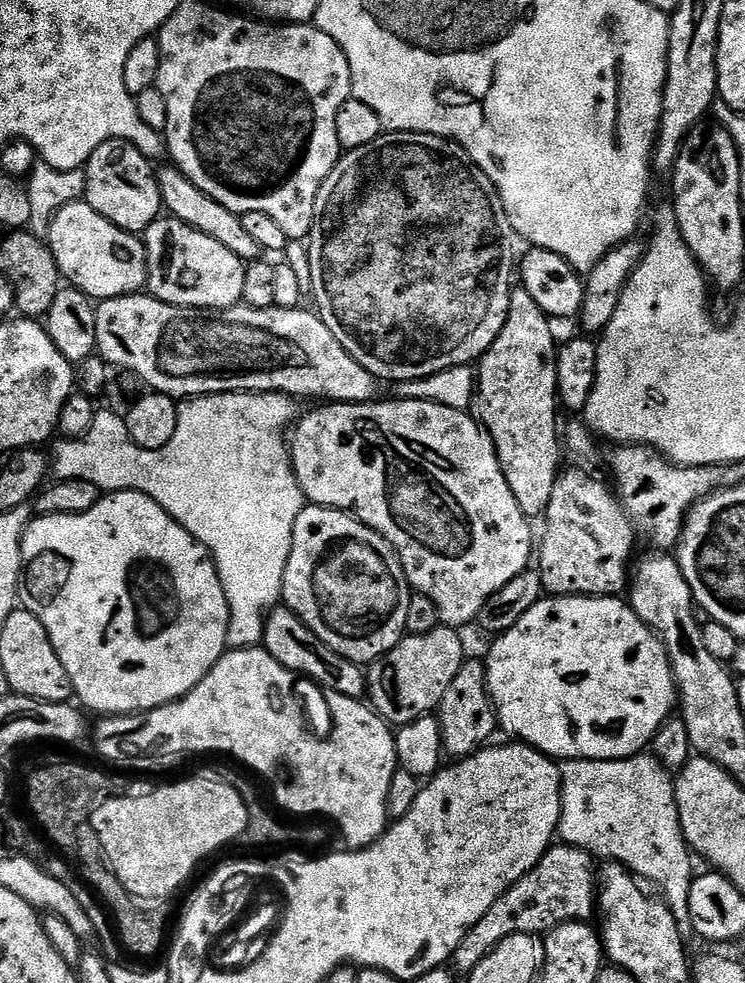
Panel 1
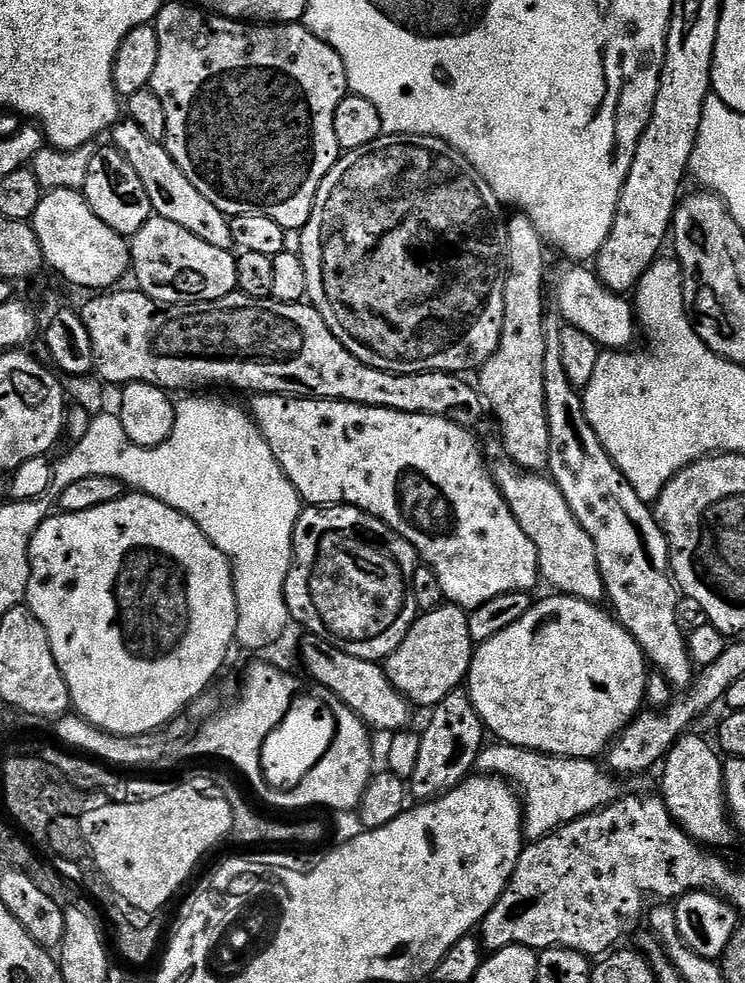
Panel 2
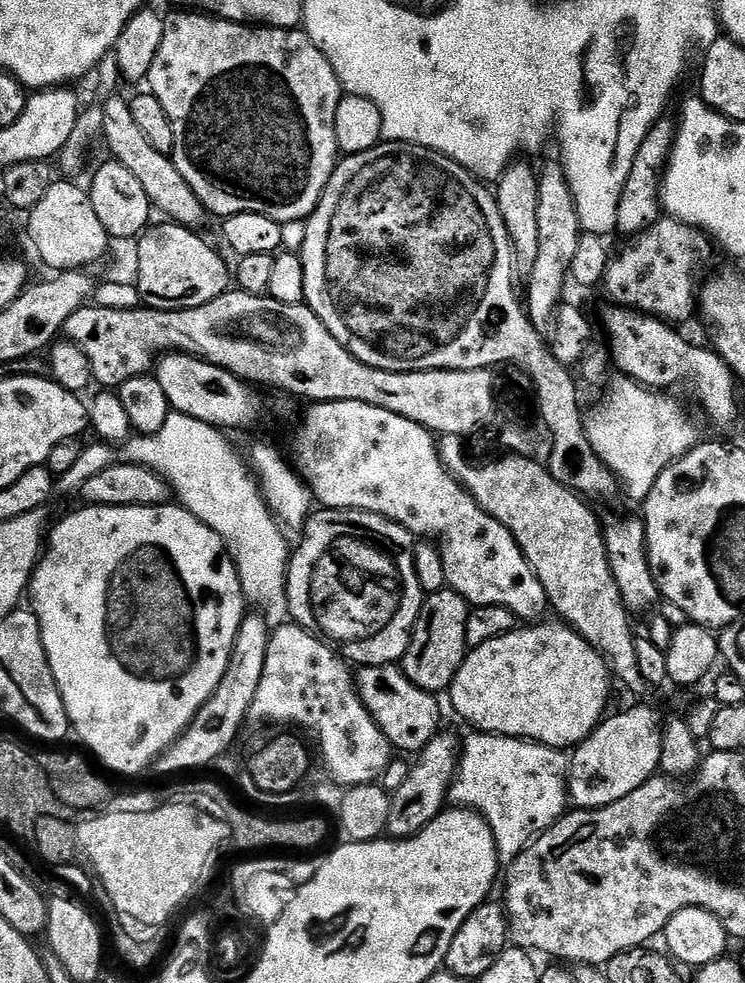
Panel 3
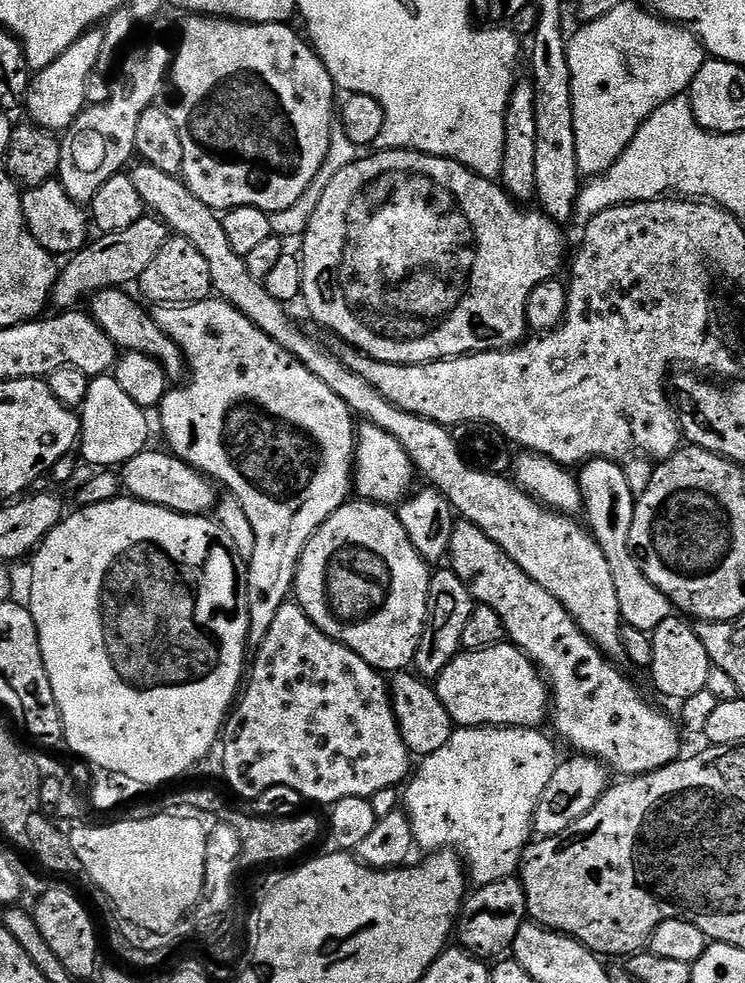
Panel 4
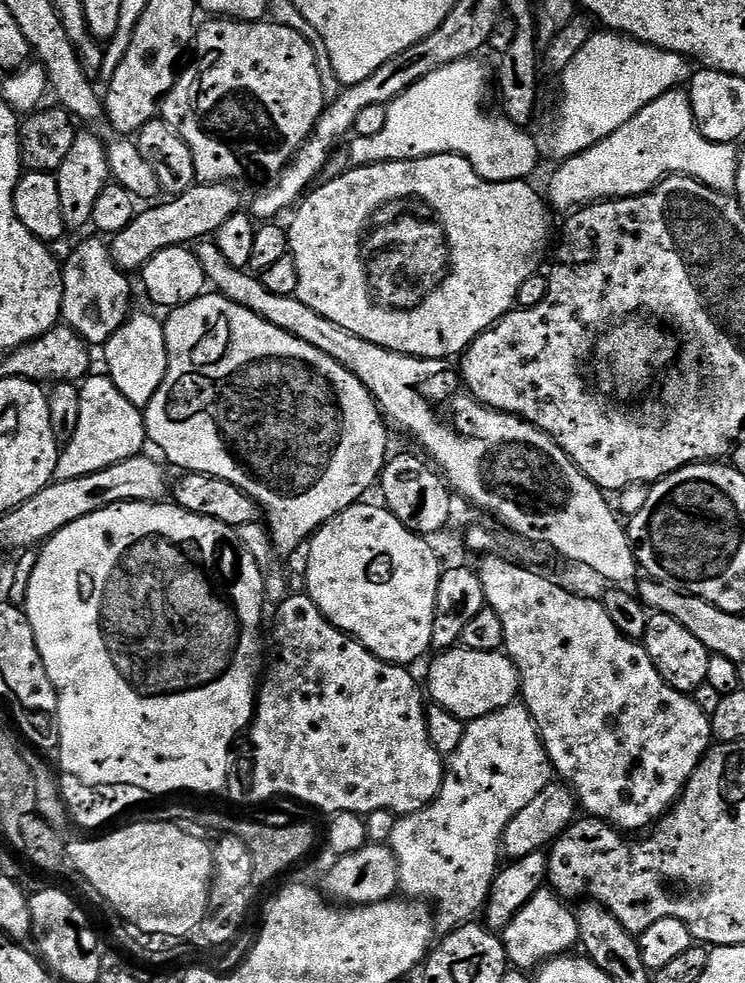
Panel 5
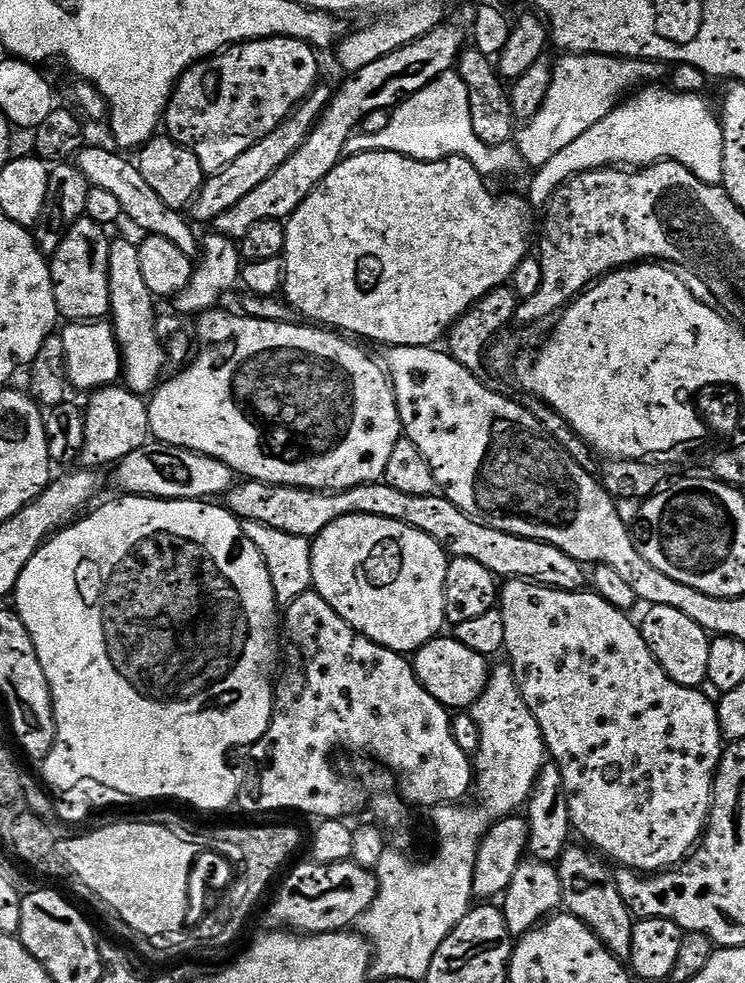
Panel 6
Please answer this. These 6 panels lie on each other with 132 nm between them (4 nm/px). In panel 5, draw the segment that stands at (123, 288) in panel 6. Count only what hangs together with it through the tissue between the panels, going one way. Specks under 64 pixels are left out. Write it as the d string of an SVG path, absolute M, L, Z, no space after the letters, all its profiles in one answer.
M133 311L128 320L102 345L106 375L130 398L130 402L141 410L148 407L150 398L158 394L158 386L166 378L168 351L163 323L148 312Z

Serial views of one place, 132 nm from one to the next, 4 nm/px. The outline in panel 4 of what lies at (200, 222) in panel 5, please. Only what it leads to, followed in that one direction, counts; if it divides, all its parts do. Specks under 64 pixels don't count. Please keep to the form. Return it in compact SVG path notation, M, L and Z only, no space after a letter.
M151 215L141 216L134 226L117 232L106 232L97 235L91 242L84 245L79 252L67 257L65 266L57 275L56 285L52 287L51 307L56 310L72 310L79 300L87 301L96 292L107 288L124 288L139 281L141 274L158 258L158 250L170 238L170 229L163 220Z

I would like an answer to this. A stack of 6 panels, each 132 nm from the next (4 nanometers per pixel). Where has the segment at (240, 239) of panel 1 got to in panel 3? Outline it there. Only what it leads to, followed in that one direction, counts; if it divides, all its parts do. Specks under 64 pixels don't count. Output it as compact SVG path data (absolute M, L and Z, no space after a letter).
M120 94L113 95L106 102L104 108L102 140L104 144L108 143L108 148L112 151L111 159L126 166L126 170L130 170L130 174L134 174L134 178L138 178L138 182L142 182L142 190L146 190L153 209L157 213L165 212L168 215L165 217L169 221L183 224L185 228L199 229L199 224L203 222L204 216L206 217L204 203L196 197L194 190L190 190L186 178L182 178L182 174L178 174L172 157L158 154L158 150L154 150L154 146L150 146L146 134L142 134L142 130L138 130L138 125L134 123L134 114L130 114L128 100L121 96Z

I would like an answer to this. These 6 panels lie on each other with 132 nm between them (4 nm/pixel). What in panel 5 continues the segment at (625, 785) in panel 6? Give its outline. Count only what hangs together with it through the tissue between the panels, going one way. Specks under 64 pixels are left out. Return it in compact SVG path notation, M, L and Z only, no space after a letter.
M484 554L479 557L479 560L478 571L485 605L492 608L494 614L498 614L498 619L502 621L503 651L511 658L518 670L522 703L531 714L532 721L536 723L536 729L540 731L540 740L548 752L555 775L576 793L579 807L583 811L585 808L588 811L585 813L589 817L605 820L607 824L611 824L613 828L624 834L640 834L651 829L656 821L679 800L694 770L714 743L712 721L706 708L704 712L703 706L698 701L692 700L696 698L687 692L674 690L666 683L662 674L658 674L654 662L650 662L650 654L643 643L624 636L622 631L614 626L614 622L610 620L607 610L599 599L587 600L584 596L575 596L574 593L567 592L562 585L555 584L554 581L547 580L546 577L539 576L538 573L531 572L520 564L511 564L510 561L503 560L500 554Z

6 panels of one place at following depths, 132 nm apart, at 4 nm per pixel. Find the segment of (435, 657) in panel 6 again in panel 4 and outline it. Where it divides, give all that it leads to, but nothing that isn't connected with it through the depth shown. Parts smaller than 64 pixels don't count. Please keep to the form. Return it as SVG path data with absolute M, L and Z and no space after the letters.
M511 642L461 651L448 663L446 670L435 677L434 687L453 725L462 728L540 728L543 720L547 721L550 716L550 688L545 677L527 652Z

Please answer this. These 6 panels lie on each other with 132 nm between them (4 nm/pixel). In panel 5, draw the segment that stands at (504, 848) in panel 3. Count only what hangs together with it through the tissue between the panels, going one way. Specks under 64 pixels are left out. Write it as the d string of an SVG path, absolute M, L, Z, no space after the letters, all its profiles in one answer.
M517 702L511 704L509 708L498 710L489 716L483 716L477 720L467 721L464 733L462 734L462 742L458 742L458 750L454 750L452 755L447 757L446 767L444 769L444 781L438 790L438 794L427 804L422 810L412 812L409 816L401 816L397 819L394 826L394 834L390 841L390 847L393 854L396 855L398 862L398 878L400 879L399 891L405 897L421 902L427 902L434 909L434 928L437 933L447 934L453 932L455 928L462 924L469 923L473 919L472 916L481 911L488 903L488 891L492 888L492 883L497 872L502 867L502 845L504 843L504 831L506 826L510 826L510 818L514 818L514 814L518 814L518 810L523 810L533 798L538 798L538 794L542 794L542 790L546 790L546 786L553 783L554 769L548 752L544 748L543 742L540 740L540 731L536 729L536 723L532 721L532 716L528 713L523 703Z

